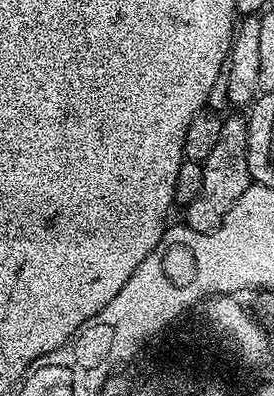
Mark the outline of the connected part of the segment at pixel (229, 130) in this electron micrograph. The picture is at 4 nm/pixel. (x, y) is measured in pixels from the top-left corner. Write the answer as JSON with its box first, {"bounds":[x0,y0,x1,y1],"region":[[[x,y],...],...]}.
{"bounds":[184,116,251,234],"region":[[[244,116],[228,117],[221,122],[219,139],[211,150],[211,155],[203,162],[203,187],[199,195],[190,205],[184,206],[185,223],[199,234],[212,233],[221,225],[222,219],[231,211],[236,201],[241,200],[243,191],[251,184],[247,167],[247,139],[249,138],[249,122]]]}

